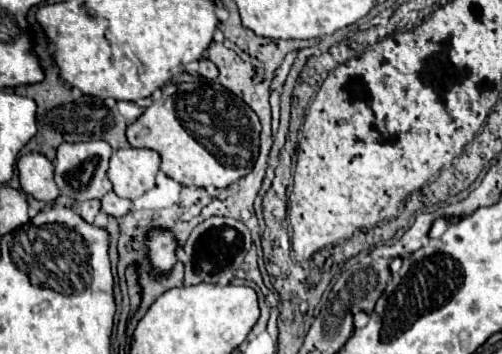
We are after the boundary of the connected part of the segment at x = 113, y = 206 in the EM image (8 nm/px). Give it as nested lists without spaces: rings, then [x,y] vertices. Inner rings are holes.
[[[107,192],[107,194],[103,196],[101,204],[103,204],[101,210],[103,210],[105,214],[115,216],[115,218],[121,218],[121,216],[129,214],[131,208],[133,208],[133,202],[131,202],[131,200],[127,200],[127,198],[119,198],[115,192]]]

